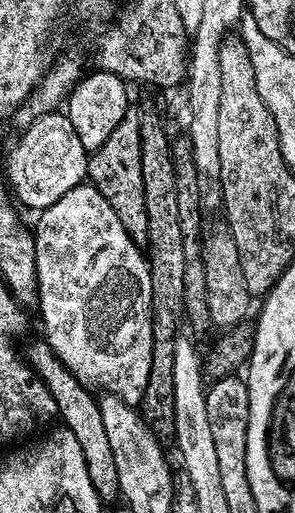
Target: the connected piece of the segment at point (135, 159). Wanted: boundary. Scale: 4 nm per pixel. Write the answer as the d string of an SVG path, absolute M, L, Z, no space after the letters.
M131 108L125 113L119 120L119 124L115 124L107 140L103 140L101 147L89 154L88 179L111 204L111 208L115 208L123 228L131 236L133 243L142 248L148 247L147 209L144 204L142 157L140 155L139 112L136 108Z

